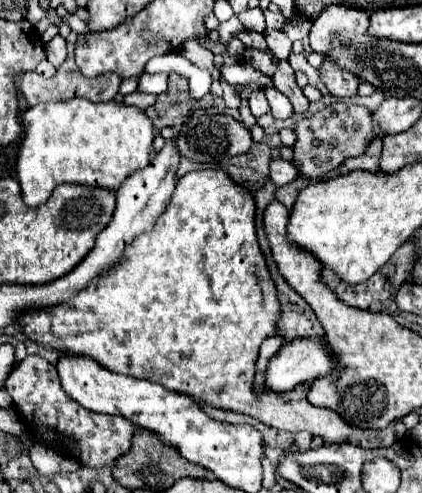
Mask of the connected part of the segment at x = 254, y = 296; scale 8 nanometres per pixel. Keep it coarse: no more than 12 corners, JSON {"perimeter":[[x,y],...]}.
{"perimeter":[[178,179],[150,233],[18,323],[200,405],[324,443],[390,447],[254,397],[278,333],[254,199]]}

